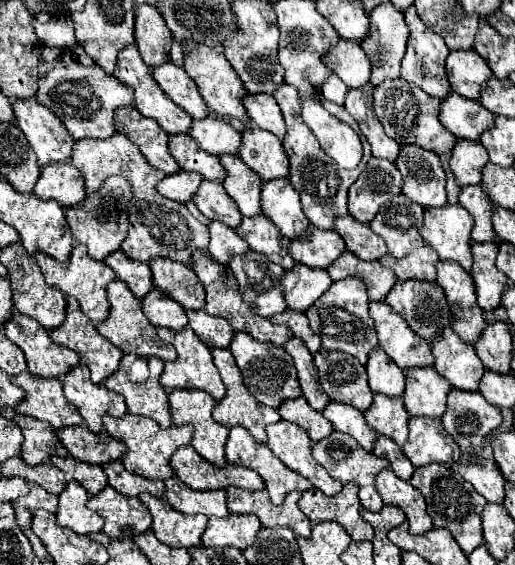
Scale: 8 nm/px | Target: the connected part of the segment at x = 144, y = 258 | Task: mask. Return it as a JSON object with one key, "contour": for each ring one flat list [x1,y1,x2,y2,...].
{"contour":[[114,134,106,140,82,138,74,144,72,150,72,164,80,170,86,180,86,192,92,194,104,184,110,176,124,176,132,184,134,198,128,202,128,236,122,242,122,252,140,262,150,262,152,258,170,258,192,266,192,252,194,250,208,250,208,228,200,224,184,204,172,202,156,192,156,184,166,176,164,172,152,168,138,148,122,134]]}

